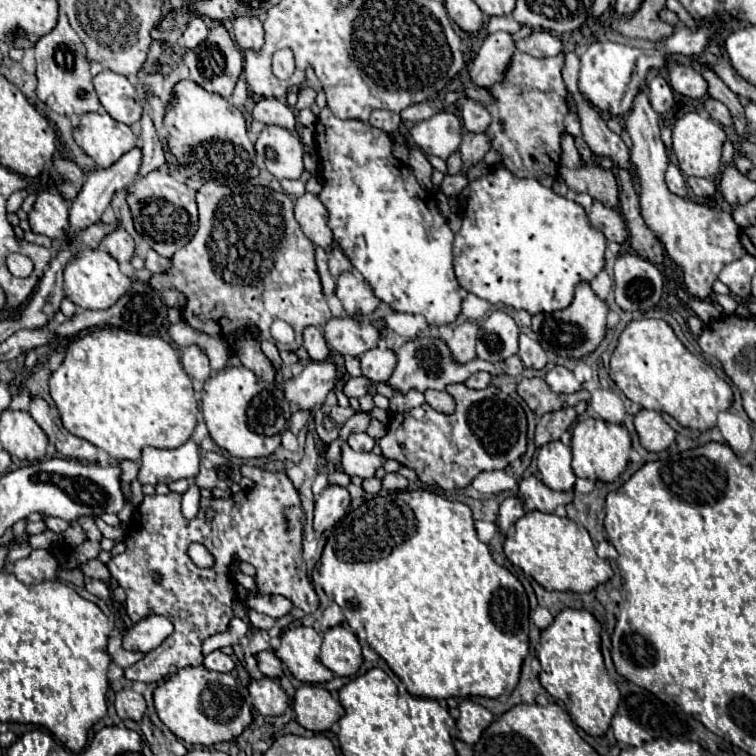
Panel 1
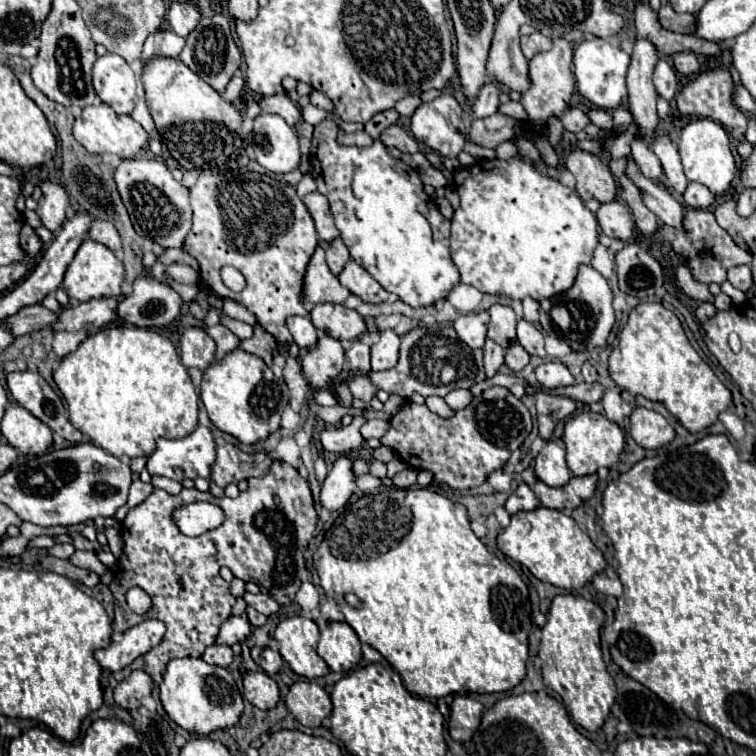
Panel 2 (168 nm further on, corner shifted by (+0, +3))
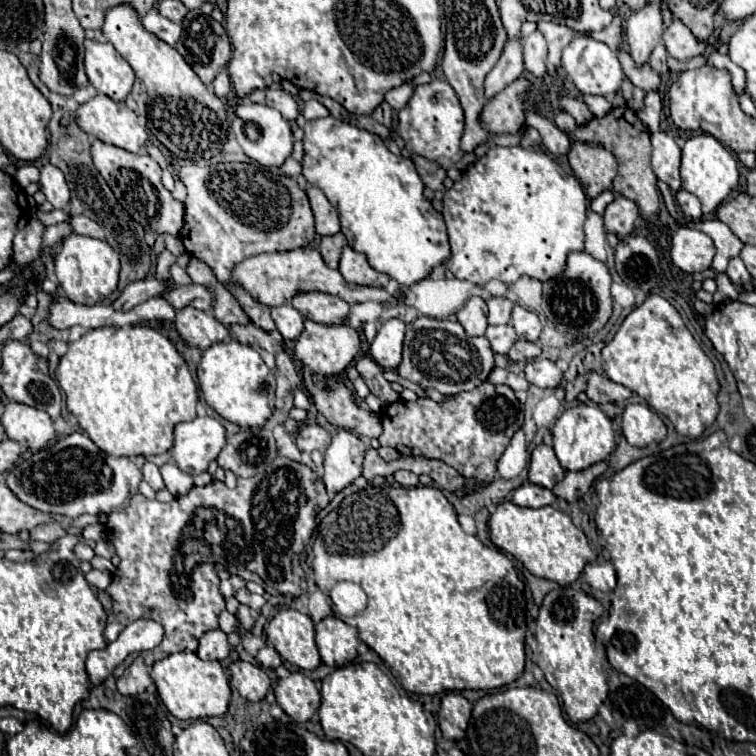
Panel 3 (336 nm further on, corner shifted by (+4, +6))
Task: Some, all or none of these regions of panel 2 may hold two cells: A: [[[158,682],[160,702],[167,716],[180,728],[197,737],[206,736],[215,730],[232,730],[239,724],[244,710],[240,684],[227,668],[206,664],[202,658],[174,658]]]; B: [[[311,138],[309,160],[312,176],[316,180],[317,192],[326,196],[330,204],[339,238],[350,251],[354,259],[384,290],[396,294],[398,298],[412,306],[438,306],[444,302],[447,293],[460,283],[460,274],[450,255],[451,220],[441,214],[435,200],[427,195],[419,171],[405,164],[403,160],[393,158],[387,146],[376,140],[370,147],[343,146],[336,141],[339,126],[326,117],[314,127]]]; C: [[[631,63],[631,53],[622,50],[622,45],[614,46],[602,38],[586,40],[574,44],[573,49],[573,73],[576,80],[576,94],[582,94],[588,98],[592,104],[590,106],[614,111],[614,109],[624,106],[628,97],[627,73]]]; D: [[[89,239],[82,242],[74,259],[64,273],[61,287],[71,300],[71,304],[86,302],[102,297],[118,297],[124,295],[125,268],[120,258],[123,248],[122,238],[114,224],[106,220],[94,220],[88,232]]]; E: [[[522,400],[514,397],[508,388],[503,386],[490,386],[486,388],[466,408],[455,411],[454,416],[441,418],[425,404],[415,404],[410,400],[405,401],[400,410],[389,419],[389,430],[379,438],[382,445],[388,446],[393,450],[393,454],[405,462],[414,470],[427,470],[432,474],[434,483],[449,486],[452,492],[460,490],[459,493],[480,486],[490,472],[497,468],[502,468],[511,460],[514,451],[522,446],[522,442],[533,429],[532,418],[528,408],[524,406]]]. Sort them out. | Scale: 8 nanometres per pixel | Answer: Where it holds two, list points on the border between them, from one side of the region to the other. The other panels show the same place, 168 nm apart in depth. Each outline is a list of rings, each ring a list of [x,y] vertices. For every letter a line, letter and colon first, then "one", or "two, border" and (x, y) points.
A: one
B: one
C: one
D: two, border (88, 239), (103, 243), (118, 254)
E: one

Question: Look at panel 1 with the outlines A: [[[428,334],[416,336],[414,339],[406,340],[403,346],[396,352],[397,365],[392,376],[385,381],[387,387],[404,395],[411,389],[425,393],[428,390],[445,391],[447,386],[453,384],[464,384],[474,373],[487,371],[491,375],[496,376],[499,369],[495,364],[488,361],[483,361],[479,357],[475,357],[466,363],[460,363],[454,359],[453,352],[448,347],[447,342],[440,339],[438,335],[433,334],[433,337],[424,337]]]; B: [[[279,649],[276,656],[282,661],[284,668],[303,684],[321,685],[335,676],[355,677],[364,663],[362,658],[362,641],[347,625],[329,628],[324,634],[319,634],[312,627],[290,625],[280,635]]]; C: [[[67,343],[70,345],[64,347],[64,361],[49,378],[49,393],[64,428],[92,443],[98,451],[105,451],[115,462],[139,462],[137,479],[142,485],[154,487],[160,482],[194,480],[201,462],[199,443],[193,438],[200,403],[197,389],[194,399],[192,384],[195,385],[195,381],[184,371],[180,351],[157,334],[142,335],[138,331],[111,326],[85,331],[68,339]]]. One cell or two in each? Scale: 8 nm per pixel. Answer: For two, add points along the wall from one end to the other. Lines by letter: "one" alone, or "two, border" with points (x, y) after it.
A: one
B: two, border (322, 635), (319, 660), (334, 676)
C: two, border (192, 438), (173, 448), (148, 445), (141, 451), (139, 462)

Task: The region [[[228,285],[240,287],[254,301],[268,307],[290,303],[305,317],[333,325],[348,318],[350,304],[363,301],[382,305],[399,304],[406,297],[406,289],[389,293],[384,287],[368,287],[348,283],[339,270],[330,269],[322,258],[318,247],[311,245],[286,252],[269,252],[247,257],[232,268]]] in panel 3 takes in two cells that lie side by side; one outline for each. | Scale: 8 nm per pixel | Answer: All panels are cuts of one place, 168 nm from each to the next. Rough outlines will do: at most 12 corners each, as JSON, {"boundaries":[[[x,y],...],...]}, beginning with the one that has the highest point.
{"boundaries":[[[314,245],[247,257],[228,285],[270,308],[312,291],[399,304],[403,287],[348,283]],[[319,291],[296,293],[290,305],[305,319],[342,323],[350,304]]]}

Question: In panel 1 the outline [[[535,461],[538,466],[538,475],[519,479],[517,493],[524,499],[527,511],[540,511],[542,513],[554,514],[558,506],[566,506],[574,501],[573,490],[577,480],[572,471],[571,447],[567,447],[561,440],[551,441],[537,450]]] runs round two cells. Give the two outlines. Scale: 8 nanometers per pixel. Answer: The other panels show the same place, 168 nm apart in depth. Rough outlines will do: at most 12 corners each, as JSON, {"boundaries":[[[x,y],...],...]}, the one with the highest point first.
{"boundaries":[[[561,440],[537,450],[538,477],[553,491],[573,490],[571,447]],[[538,475],[519,479],[527,511],[554,514],[574,490],[553,491]]]}

